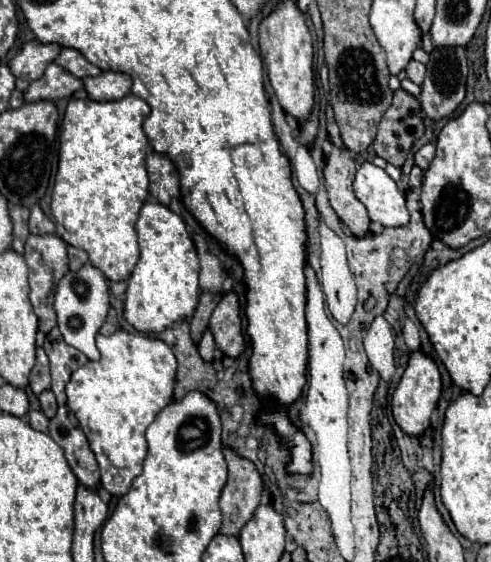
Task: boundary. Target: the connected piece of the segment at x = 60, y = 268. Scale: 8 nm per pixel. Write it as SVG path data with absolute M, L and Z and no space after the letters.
M48 233L48 235L30 235L26 241L26 249L24 249L24 259L26 265L30 269L30 301L34 307L34 313L38 315L40 321L40 331L42 333L50 333L52 327L56 327L56 313L52 311L52 299L54 299L54 289L56 283L64 277L64 273L68 271L68 255L66 255L66 243L62 237Z

